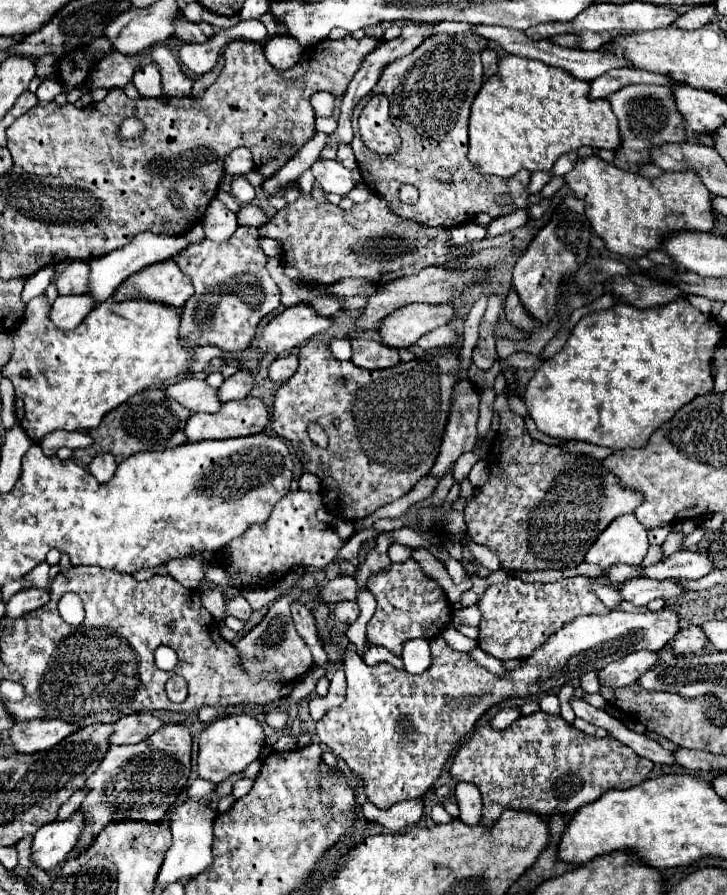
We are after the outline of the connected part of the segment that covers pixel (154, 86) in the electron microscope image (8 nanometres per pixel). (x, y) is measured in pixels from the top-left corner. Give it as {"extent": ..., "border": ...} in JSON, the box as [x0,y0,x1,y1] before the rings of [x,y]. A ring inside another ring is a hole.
{"extent":[134,65,162,97],"border":[[[144,65],[134,75],[134,85],[138,87],[142,97],[158,97],[162,95],[162,79],[156,65]]]}

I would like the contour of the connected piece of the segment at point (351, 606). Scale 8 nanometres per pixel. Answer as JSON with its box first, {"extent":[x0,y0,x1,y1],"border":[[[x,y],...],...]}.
{"extent":[334,601,360,625],"border":[[[340,601],[336,603],[336,609],[334,609],[334,617],[346,625],[352,625],[358,619],[358,613],[360,611],[358,611],[356,601]]]}

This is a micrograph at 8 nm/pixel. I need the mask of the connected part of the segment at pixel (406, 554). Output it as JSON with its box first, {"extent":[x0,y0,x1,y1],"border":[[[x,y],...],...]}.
{"extent":[388,542,412,563],"border":[[[394,542],[388,550],[388,555],[393,563],[401,563],[412,556],[412,551],[411,548]]]}

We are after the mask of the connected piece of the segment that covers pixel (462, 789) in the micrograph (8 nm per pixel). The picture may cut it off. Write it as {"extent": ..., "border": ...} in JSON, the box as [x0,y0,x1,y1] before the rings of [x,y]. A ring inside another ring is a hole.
{"extent":[454,783,482,825],"border":[[[458,783],[454,787],[454,795],[458,799],[460,821],[466,825],[474,825],[482,815],[482,795],[474,783]]]}

